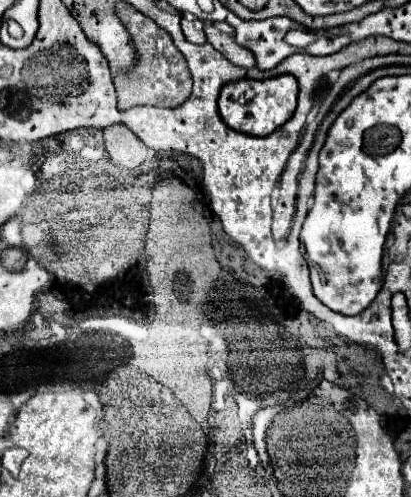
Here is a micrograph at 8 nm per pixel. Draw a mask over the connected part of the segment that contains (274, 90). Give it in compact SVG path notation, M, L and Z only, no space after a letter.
M278 75L274 79L264 79L264 81L242 79L222 87L218 109L222 119L234 131L254 137L266 137L294 115L296 99L298 99L298 83L292 75Z

